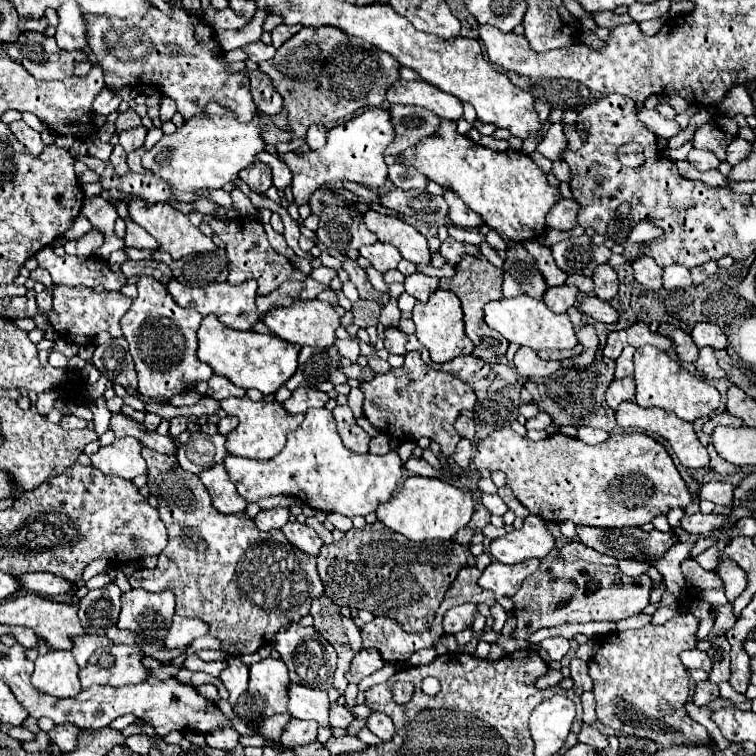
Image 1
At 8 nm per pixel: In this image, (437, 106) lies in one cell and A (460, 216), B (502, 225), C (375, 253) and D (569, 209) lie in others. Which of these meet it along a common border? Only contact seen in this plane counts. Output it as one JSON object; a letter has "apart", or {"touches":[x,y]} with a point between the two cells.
{"A":"apart","B":{"touches":[449,119]},"C":"apart","D":"apart"}

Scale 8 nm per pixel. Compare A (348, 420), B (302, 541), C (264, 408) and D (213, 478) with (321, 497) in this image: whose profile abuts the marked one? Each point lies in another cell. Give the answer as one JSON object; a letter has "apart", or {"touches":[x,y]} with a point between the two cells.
{"A":{"touches":[342,440]},"B":"apart","C":{"touches":[276,454]},"D":{"touches":[233,484]}}

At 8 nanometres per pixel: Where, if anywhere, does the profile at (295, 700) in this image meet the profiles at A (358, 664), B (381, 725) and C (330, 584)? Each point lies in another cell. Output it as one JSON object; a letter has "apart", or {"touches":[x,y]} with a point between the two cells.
{"A":"apart","B":"apart","C":"apart"}

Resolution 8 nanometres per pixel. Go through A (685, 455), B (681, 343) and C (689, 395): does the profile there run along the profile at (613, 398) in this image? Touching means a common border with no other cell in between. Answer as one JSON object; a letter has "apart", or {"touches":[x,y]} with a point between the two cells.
{"A":{"touches":[624,401]},"B":"apart","C":{"touches":[635,388]}}

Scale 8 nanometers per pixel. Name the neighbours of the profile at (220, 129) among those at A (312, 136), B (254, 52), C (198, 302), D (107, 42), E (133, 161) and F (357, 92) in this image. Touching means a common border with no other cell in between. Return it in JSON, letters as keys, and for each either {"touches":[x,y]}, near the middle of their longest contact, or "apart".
{"A":"apart","B":"apart","C":"apart","D":{"touches":[224,107]},"E":{"touches":[142,164]},"F":{"touches":[286,118]}}

